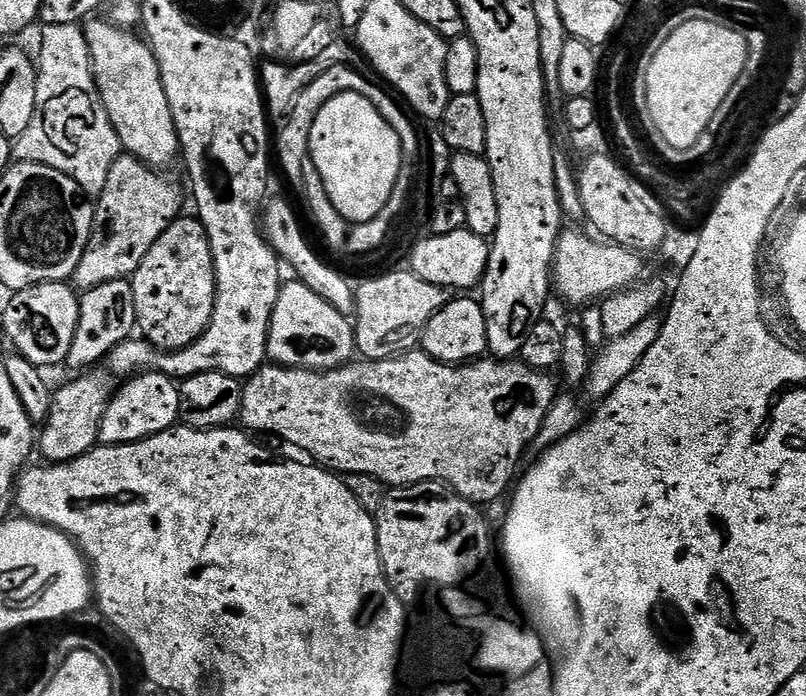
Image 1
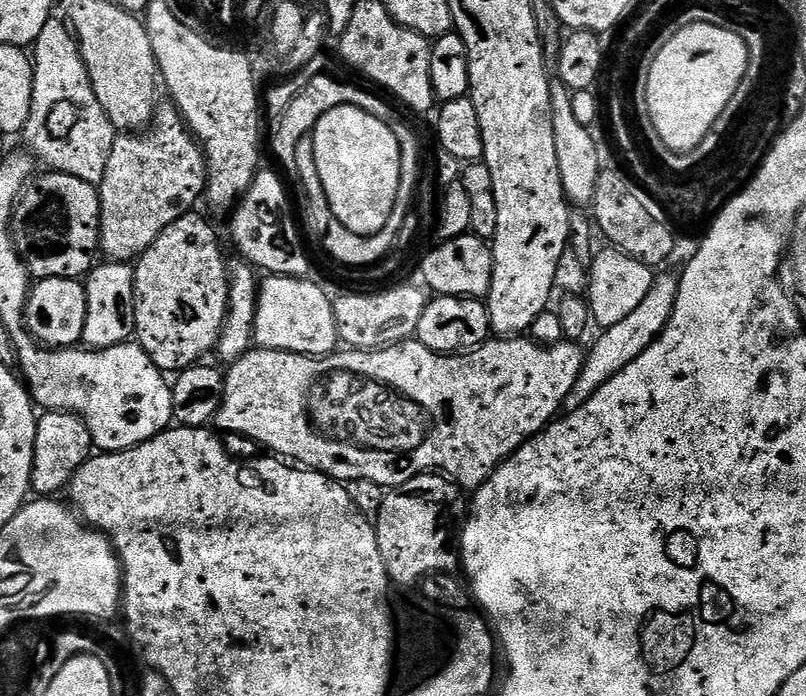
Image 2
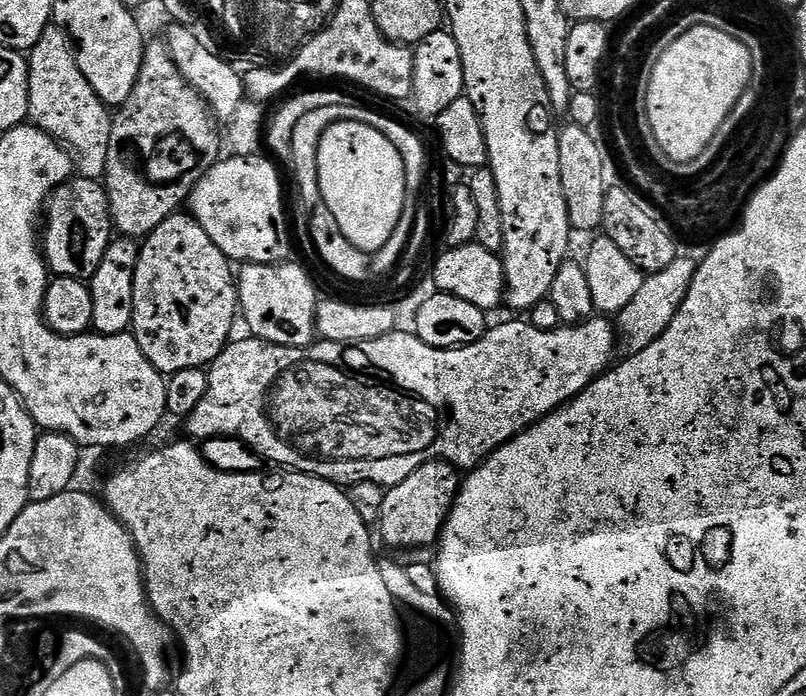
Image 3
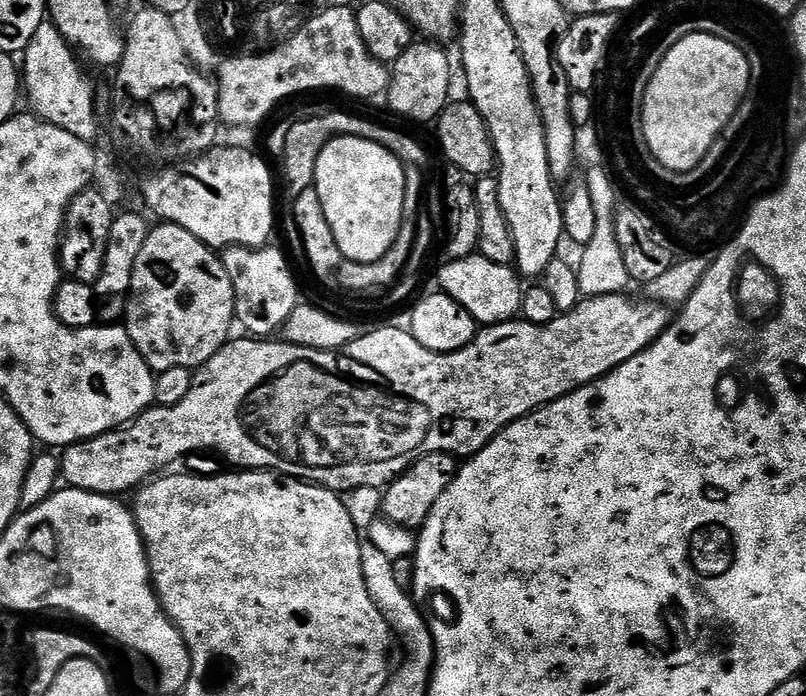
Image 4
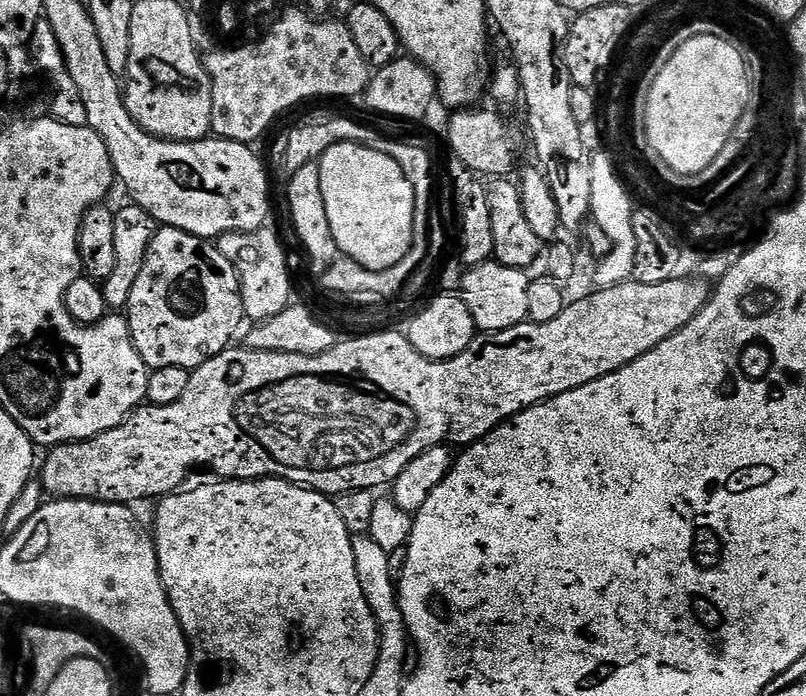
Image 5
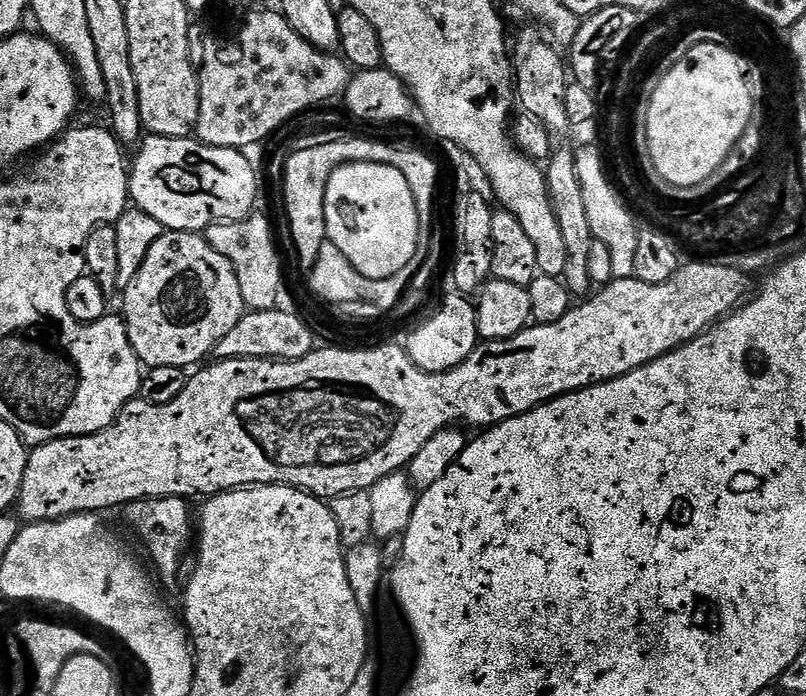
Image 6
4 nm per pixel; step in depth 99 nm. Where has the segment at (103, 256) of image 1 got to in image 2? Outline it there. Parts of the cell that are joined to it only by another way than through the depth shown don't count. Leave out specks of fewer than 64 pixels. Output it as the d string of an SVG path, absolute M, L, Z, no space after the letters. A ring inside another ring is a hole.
M157 107L155 116L147 128L135 134L117 135L106 162L106 174L98 185L100 193L100 252L108 260L135 261L158 234L166 230L178 218L189 215L192 208L205 195L208 187L208 159L199 140L193 136L184 123L184 117L175 107Z

